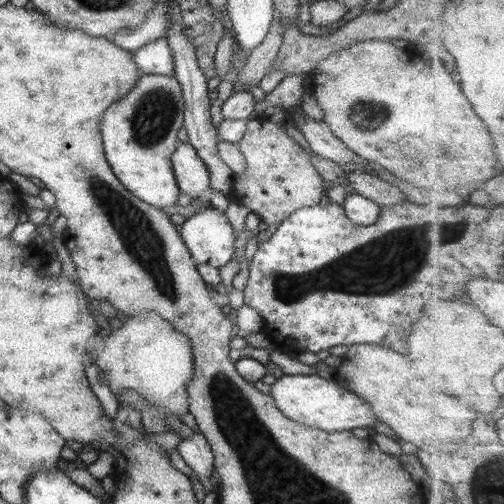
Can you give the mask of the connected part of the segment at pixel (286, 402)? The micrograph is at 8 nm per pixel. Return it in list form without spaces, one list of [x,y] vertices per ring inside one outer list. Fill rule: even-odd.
[[[281,375],[275,378],[268,392],[273,397],[275,407],[287,419],[297,421],[301,425],[317,428],[332,433],[351,431],[352,428],[373,428],[375,415],[369,405],[359,395],[355,395],[345,383],[335,380],[327,381],[319,375]]]

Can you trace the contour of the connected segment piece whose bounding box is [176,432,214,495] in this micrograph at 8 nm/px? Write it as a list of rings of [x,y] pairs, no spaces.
[[[192,432],[176,446],[177,454],[191,468],[203,486],[204,495],[211,492],[210,477],[213,467],[213,457],[210,446],[201,433]]]

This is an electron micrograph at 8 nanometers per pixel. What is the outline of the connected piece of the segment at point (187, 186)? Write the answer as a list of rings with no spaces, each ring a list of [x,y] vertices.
[[[178,141],[170,161],[179,192],[195,198],[209,188],[206,164],[188,143]]]

